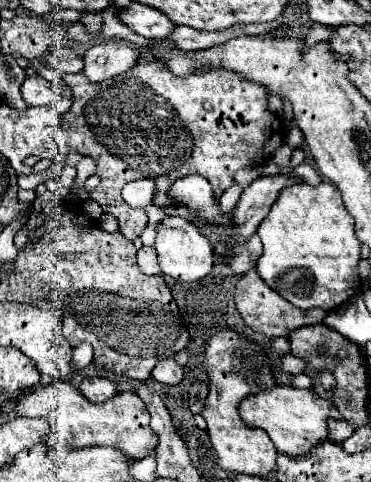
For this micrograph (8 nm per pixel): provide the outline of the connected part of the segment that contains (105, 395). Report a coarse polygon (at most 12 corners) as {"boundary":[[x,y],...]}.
{"boundary":[[88,377],[80,391],[92,403],[102,403],[118,393],[118,383]]}

